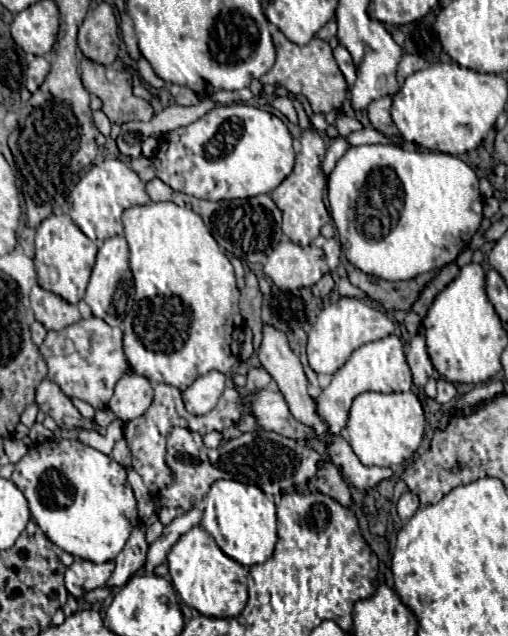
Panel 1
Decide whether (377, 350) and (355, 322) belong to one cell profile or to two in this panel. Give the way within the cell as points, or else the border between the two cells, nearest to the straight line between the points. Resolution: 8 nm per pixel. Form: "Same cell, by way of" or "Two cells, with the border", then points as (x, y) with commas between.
Two cells, with the border (349, 359), (350, 355), (356, 349), (362, 347), (362, 345), (367, 345), (372, 343), (372, 341), (378, 341), (378, 339), (395, 334)

